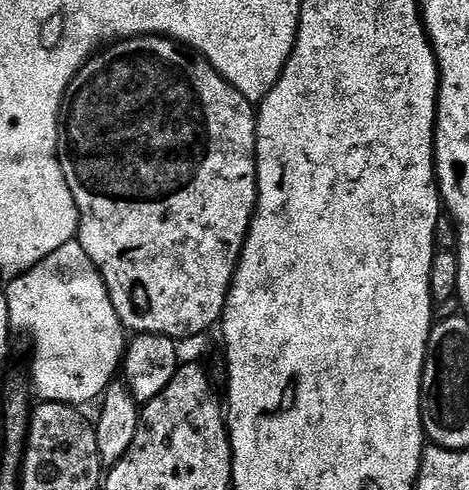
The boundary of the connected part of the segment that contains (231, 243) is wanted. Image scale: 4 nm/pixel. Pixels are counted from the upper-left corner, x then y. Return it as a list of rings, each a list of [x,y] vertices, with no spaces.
[[[139,35],[136,39],[118,40],[92,55],[73,77],[59,110],[59,164],[79,210],[77,242],[83,246],[85,253],[89,253],[93,265],[97,265],[109,289],[113,309],[117,309],[117,317],[128,332],[167,335],[170,339],[179,340],[210,332],[210,327],[222,320],[227,294],[259,196],[255,168],[256,114],[253,104],[241,97],[234,85],[217,73],[214,65],[162,35]]]

